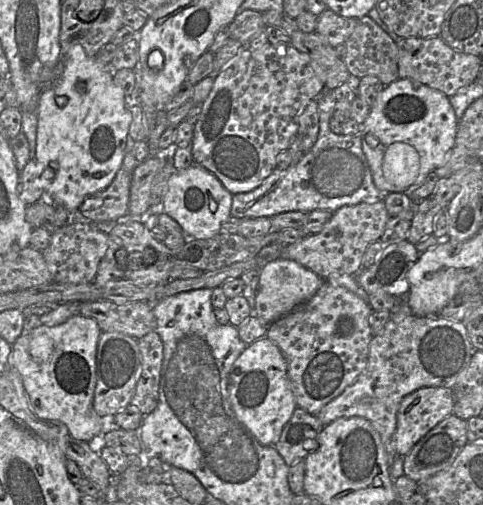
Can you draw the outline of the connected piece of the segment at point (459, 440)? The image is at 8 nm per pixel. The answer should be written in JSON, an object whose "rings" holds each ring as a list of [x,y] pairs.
{"rings":[[[447,416],[403,457],[404,475],[421,483],[448,468],[467,445],[467,420]]]}

